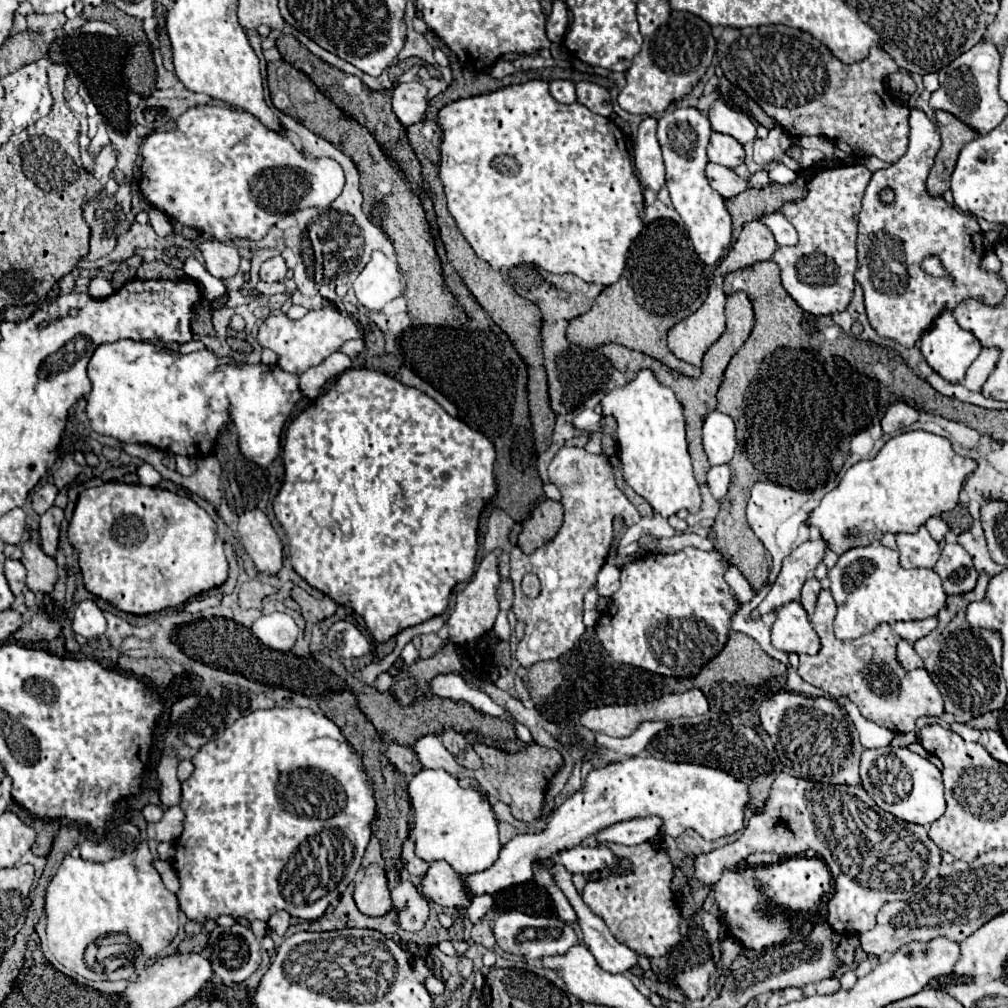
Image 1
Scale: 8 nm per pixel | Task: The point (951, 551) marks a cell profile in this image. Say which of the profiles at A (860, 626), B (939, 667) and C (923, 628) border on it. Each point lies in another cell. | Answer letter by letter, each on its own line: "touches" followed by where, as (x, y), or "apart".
A: touches (941, 581)
B: touches (969, 591)
C: apart

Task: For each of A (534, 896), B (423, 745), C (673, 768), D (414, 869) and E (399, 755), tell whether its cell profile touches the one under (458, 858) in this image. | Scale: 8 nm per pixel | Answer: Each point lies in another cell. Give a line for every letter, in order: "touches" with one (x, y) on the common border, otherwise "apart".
A: apart
B: touches (454, 776)
C: touches (486, 868)
D: touches (416, 854)
E: touches (414, 774)

